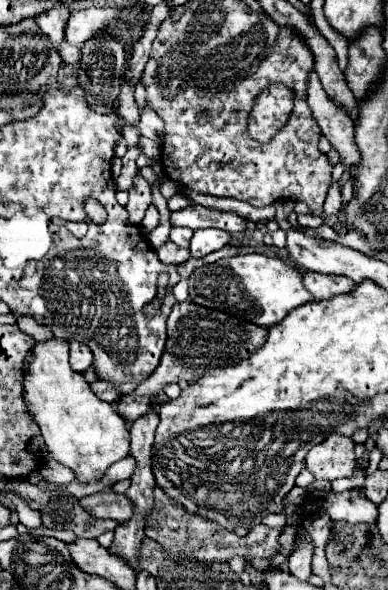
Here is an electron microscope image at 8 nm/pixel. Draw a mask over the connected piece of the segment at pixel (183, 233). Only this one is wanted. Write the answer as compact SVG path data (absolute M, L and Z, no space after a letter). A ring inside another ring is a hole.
M172 227L170 231L170 241L174 241L178 247L188 247L190 239L192 239L192 229L188 227Z

